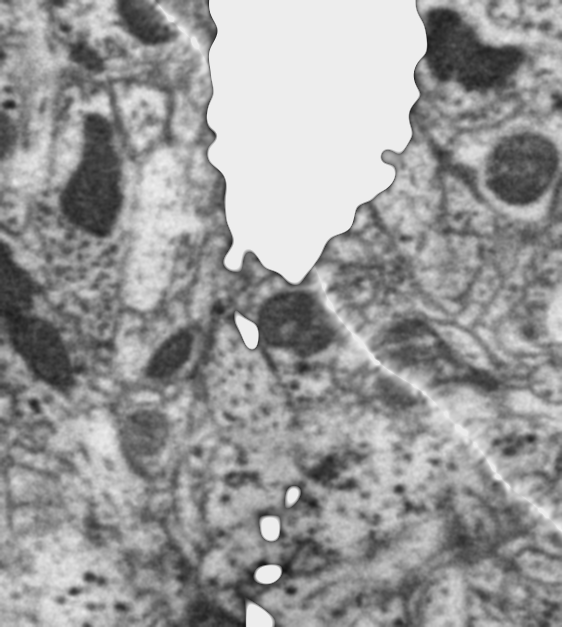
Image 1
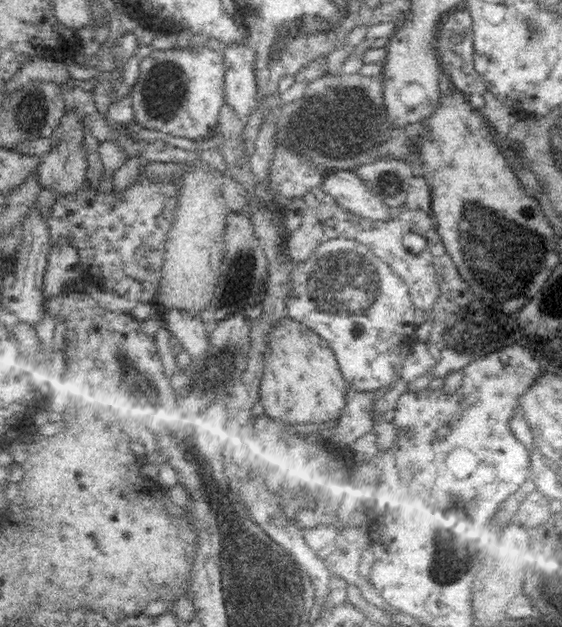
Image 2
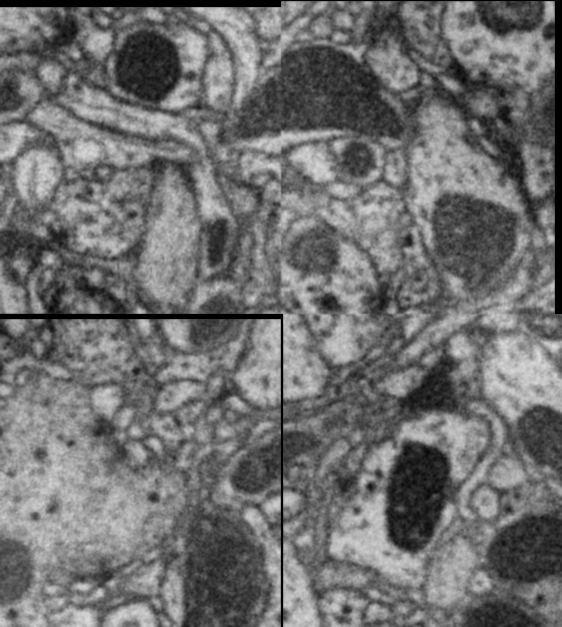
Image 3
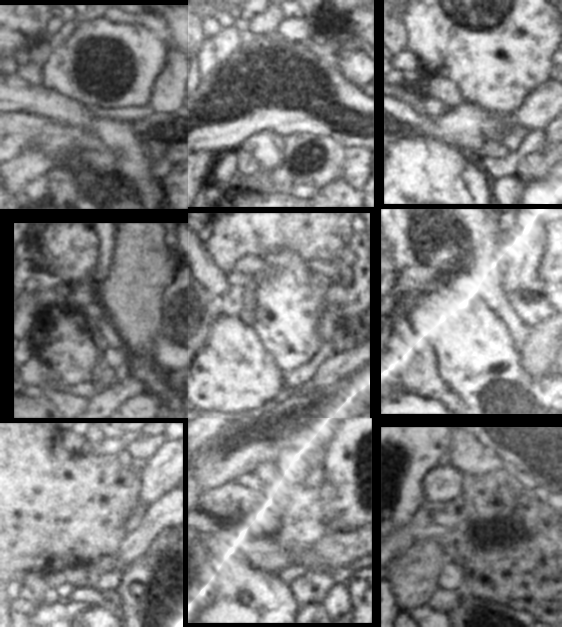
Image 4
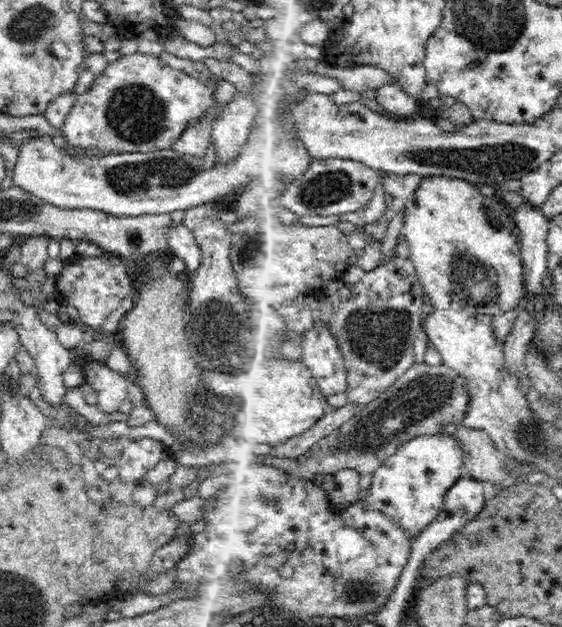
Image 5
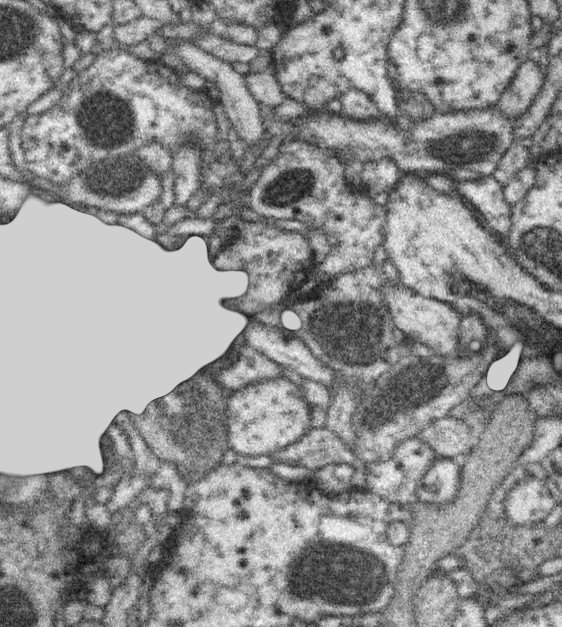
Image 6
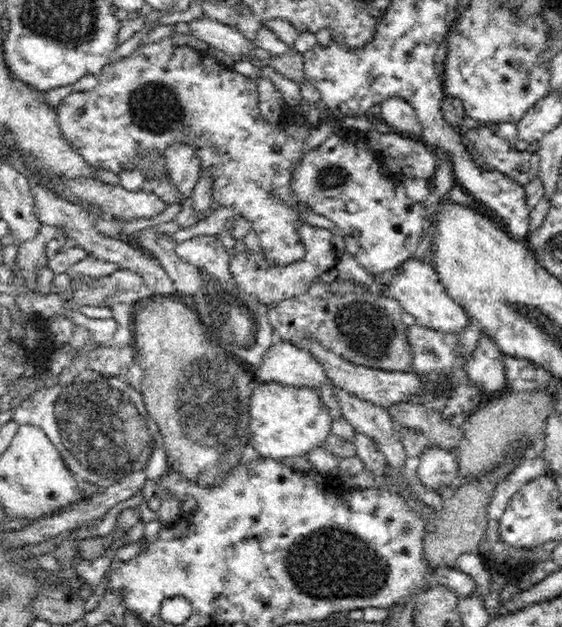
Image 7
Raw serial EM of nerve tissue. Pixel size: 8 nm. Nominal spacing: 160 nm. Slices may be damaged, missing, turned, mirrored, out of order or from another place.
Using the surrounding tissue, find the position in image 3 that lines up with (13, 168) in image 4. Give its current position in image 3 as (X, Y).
(60, 169)

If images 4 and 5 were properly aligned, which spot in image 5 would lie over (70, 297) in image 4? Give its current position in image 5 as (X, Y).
(90, 328)

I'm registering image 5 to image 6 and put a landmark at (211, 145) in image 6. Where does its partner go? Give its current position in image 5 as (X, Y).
(246, 153)

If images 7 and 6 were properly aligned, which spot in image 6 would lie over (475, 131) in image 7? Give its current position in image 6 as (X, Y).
(438, 128)

